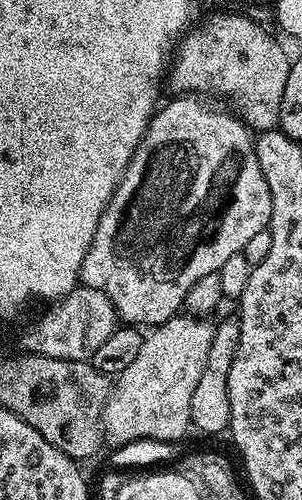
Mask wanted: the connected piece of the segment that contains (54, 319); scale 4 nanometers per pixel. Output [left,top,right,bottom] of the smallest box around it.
[24,284,120,361]

